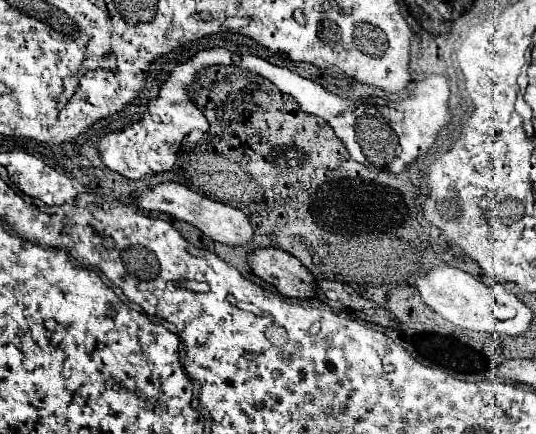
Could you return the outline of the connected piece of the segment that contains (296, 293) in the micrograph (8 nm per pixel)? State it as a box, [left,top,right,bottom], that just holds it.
[247,249,315,299]

